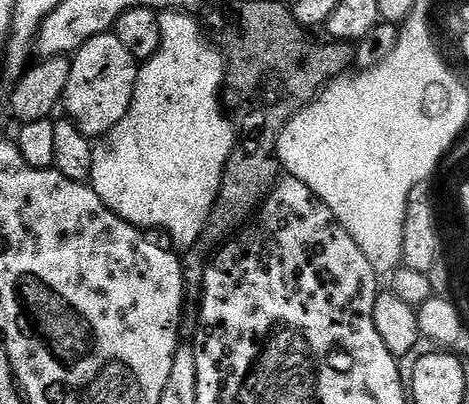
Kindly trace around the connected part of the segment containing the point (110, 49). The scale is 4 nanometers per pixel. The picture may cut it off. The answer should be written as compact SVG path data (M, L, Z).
M113 33L92 37L79 51L74 52L70 59L64 108L65 114L80 133L84 133L91 141L97 141L120 125L120 121L124 121L124 113L128 113L138 80L138 69L139 64Z

